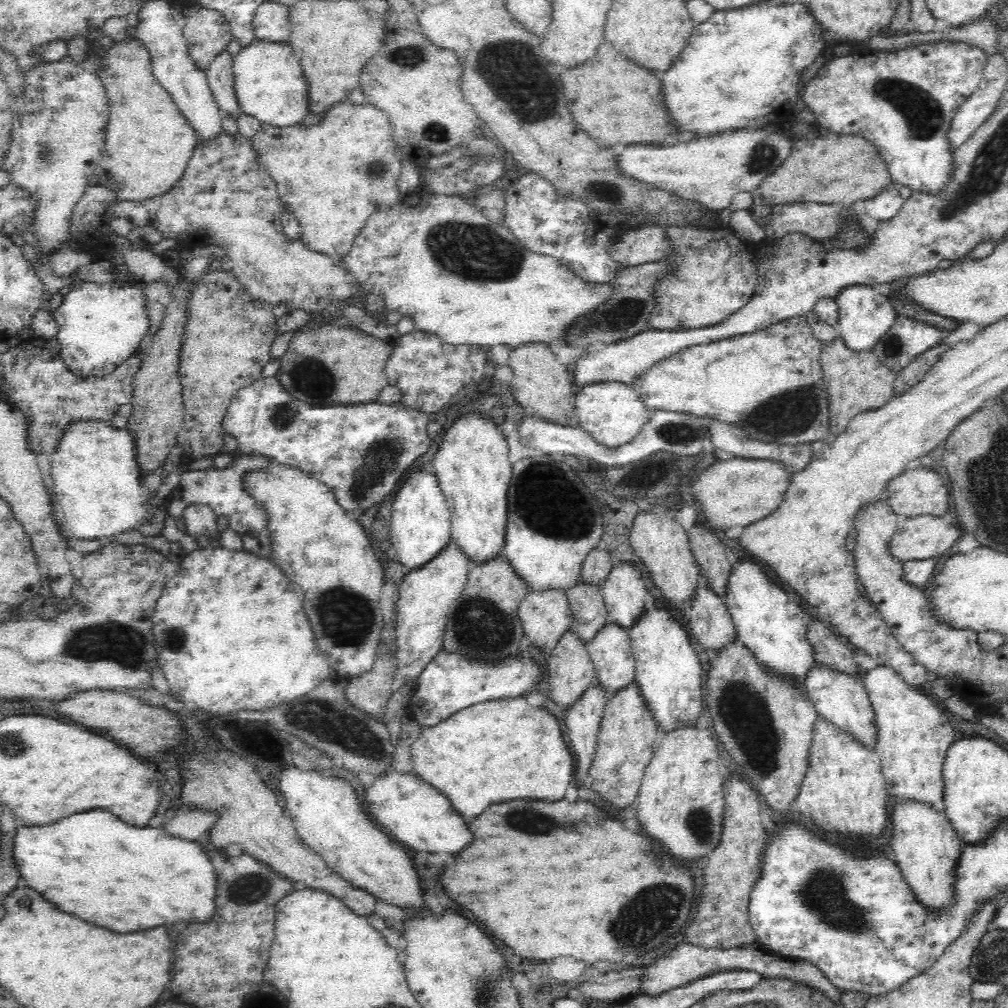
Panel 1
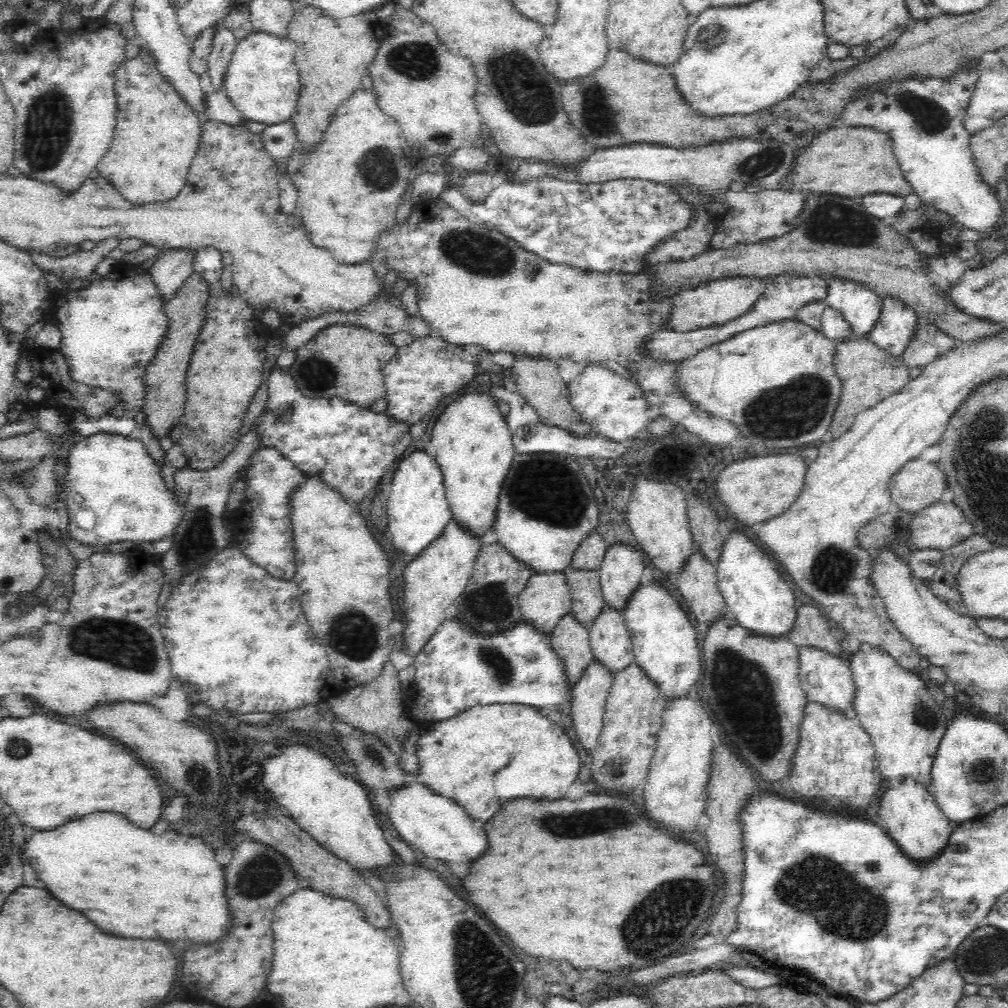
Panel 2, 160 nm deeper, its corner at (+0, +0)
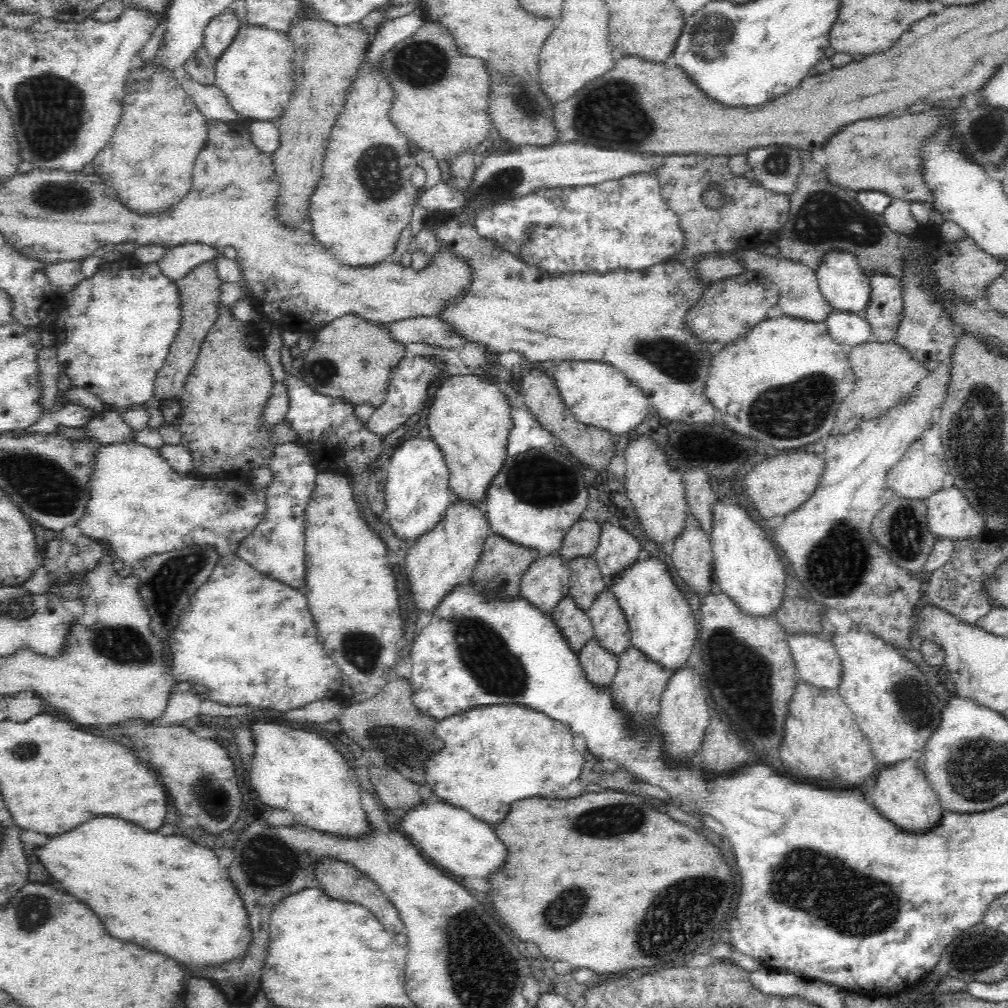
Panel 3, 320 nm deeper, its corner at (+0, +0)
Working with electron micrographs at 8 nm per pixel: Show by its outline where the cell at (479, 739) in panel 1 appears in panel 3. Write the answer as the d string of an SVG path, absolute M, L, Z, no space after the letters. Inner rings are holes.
M494 704L469 709L438 721L431 732L446 746L423 764L427 785L440 800L465 808L490 826L502 822L510 802L532 796L568 798L570 782L581 776L584 757L574 748L570 728L530 707Z

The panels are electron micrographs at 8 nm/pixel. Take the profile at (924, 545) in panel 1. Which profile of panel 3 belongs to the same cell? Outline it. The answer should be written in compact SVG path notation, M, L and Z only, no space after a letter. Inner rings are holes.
M954 485L927 500L926 528L936 540L954 542L976 536L984 530L983 520Z

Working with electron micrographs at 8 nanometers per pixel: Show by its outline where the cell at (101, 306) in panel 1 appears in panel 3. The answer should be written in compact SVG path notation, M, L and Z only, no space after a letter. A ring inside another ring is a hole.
M119 259L109 264L103 262L92 278L78 282L77 286L64 299L63 309L59 309L57 313L60 320L56 322L57 329L52 330L52 333L55 335L56 352L60 361L61 372L64 372L70 378L72 385L85 388L88 392L100 398L101 402L109 406L112 411L121 413L132 408L142 407L145 402L152 398L158 369L164 364L170 345L175 341L180 320L177 286L162 274L156 262L142 264L139 261L127 261L127 259Z

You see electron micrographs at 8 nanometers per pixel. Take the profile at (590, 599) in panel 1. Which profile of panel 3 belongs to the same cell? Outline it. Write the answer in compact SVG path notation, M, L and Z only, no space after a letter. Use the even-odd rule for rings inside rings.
M574 558L568 563L570 570L569 596L576 603L576 608L588 612L594 600L606 590L606 583L598 569L596 561L590 558Z

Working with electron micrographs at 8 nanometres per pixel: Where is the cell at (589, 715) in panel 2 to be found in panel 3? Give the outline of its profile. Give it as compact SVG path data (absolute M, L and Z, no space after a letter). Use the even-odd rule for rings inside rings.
M595 638L582 648L582 652L578 656L583 678L593 688L608 688L617 673L618 663L618 657L601 648L595 642Z

